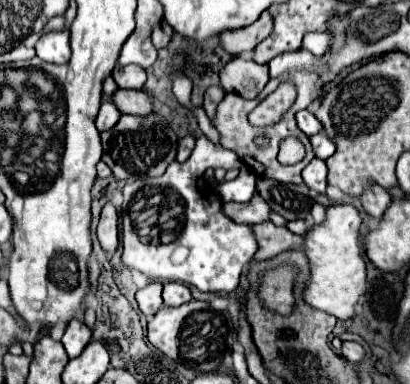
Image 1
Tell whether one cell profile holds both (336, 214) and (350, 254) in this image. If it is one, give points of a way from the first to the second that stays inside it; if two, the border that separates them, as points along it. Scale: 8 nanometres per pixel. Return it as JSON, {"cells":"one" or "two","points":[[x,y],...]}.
{"cells":"one","points":[[340,234]]}

